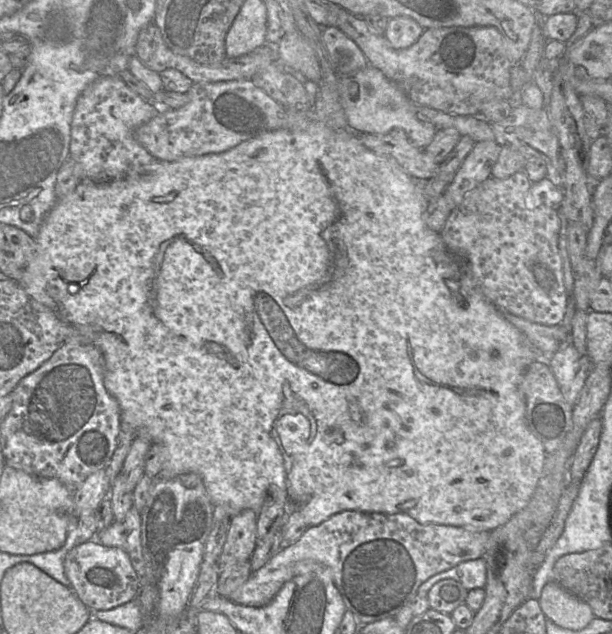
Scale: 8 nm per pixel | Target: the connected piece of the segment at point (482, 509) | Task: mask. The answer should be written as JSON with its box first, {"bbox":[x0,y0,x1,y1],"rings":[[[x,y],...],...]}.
{"bbox":[16,113,546,530],"rings":[[[312,113],[308,125],[300,130],[278,129],[265,132],[222,153],[185,157],[173,162],[158,160],[138,176],[107,183],[94,183],[83,179],[73,192],[57,198],[55,206],[45,217],[37,237],[34,238],[34,255],[16,282],[28,295],[53,310],[59,317],[64,325],[65,343],[93,345],[101,351],[104,359],[104,386],[119,405],[121,422],[130,425],[136,436],[147,436],[152,443],[161,443],[167,450],[167,458],[159,478],[171,479],[187,473],[199,475],[213,506],[224,507],[231,517],[245,509],[258,511],[272,496],[277,502],[285,504],[286,516],[299,513],[308,527],[319,525],[341,511],[357,510],[406,514],[420,523],[494,530],[528,504],[543,469],[546,451],[526,423],[526,403],[521,390],[522,378],[527,368],[533,362],[542,360],[542,355],[525,335],[486,299],[467,267],[448,250],[441,234],[426,225],[425,212],[428,203],[422,183],[411,177],[395,159],[374,153],[360,141],[355,132],[350,129],[334,130]]]}

